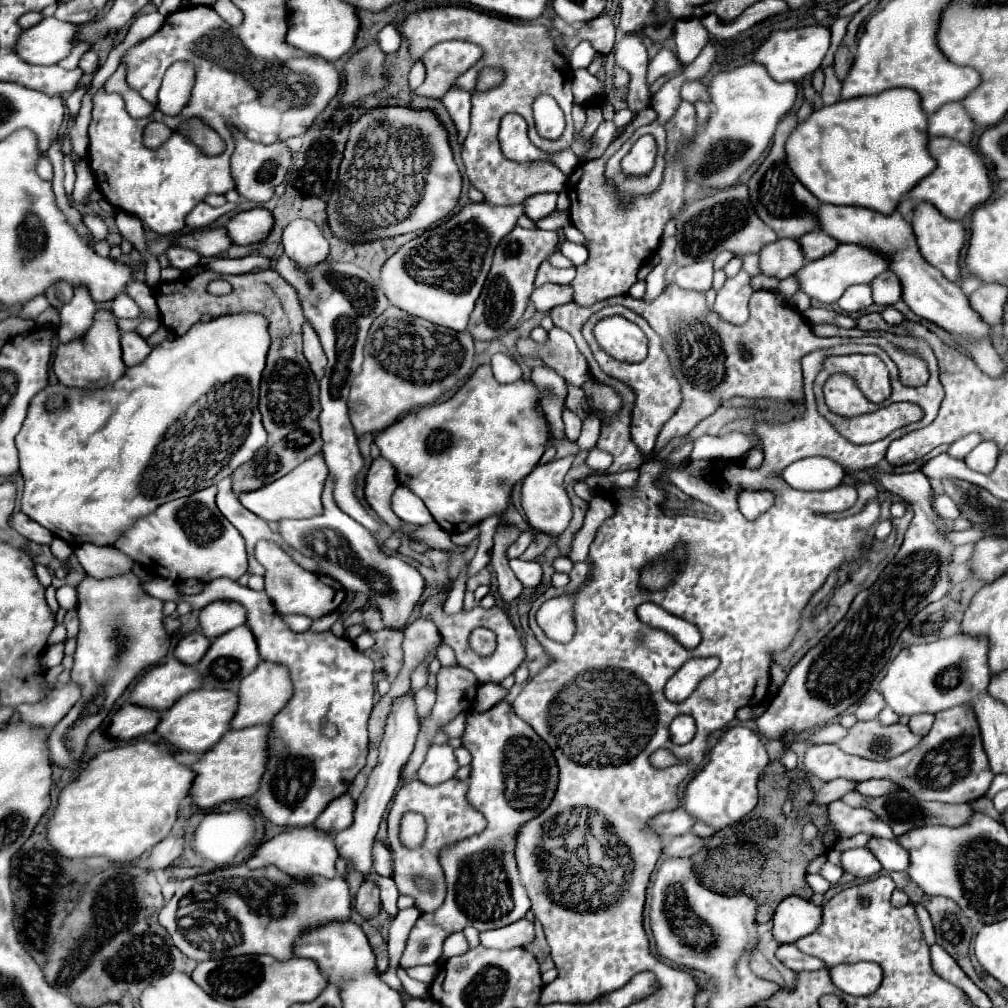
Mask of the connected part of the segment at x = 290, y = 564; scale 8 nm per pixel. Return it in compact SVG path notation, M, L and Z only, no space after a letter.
M267 540L259 542L255 548L255 558L265 566L265 590L271 596L271 600L275 602L275 608L279 610L279 614L303 614L303 616L317 620L317 618L333 612L335 608L339 608L347 596L345 588L337 580L333 580L331 576L325 576L325 574L315 574L315 572L303 570L277 544L271 544Z

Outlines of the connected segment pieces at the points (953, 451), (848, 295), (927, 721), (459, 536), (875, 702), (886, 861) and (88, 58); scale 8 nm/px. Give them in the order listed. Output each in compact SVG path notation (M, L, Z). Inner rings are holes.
M969 434L969 436L965 436L965 438L957 440L957 442L953 442L953 444L949 446L947 454L955 456L955 458L965 458L965 456L967 456L975 446L979 446L981 442L983 442L983 438L981 438L979 434Z
M857 284L857 286L851 286L847 288L847 292L839 298L839 308L845 310L845 312L859 312L859 310L865 310L873 304L873 298L871 298L871 288L865 286L865 284Z
M915 714L915 716L911 716L911 720L909 720L909 728L911 728L913 732L919 732L921 736L925 736L925 734L931 730L933 720L935 720L933 714Z
M475 524L475 526L471 526L471 528L465 532L457 532L451 535L451 541L453 543L463 543L463 545L468 545L479 536L479 526Z
M869 690L863 700L855 708L855 716L859 720L873 720L879 716L879 712L885 708L885 700L879 690Z
M871 838L867 842L867 848L875 854L875 858L881 862L881 866L887 872L893 870L907 870L909 868L909 852L893 842L893 840L885 840L885 838Z
M93 50L85 52L85 54L81 56L81 60L79 60L79 68L81 68L85 74L97 72L97 68L99 68L99 58L97 58L97 54L95 54Z

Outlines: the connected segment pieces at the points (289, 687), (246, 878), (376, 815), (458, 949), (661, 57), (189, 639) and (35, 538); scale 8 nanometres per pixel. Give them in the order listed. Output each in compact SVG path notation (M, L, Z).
M261 662L249 676L243 678L239 686L239 708L231 726L239 730L239 728L249 728L249 726L269 724L273 716L281 712L281 708L287 704L291 696L293 696L293 682L289 678L287 666L283 668L281 664L275 664L275 662Z
M245 864L241 866L231 866L231 868L221 868L209 874L201 874L197 878L183 880L181 886L177 888L175 896L165 904L165 908L159 914L159 924L167 928L171 934L175 946L191 960L201 962L201 960L211 960L217 958L203 948L191 944L185 936L183 930L177 924L177 908L179 900L189 896L189 890L197 884L229 884L223 888L221 896L217 898L219 906L237 920L239 932L243 936L243 942L239 946L233 946L227 950L227 956L231 950L235 950L239 956L241 954L269 954L277 956L277 960L287 960L293 958L291 952L291 942L295 942L295 936L299 932L305 932L307 928L315 924L323 924L327 920L343 920L349 918L349 908L351 908L351 894L349 894L349 884L345 878L333 878L333 880L321 880L321 878L309 878L307 882L297 882L291 880L287 874L279 872L277 868L259 868L259 870L249 870Z
M409 690L407 694L403 694L401 698L397 698L393 702L393 710L387 718L383 740L379 744L377 766L371 770L365 790L355 800L355 812L353 812L355 820L353 820L353 824L347 830L343 830L335 836L335 846L339 850L339 856L345 858L349 864L353 864L353 868L357 868L361 874L367 874L367 872L373 870L373 866L371 866L373 838L379 830L379 822L381 822L389 802L393 800L395 788L399 784L399 768L403 768L403 764L407 762L407 756L411 754L411 748L415 744L417 732L419 732L419 714L417 714L417 708L415 708L413 690Z
M457 932L457 934L451 934L445 944L443 944L443 956L441 960L447 960L455 954L465 954L469 950L469 944L467 944L467 938L463 932Z
M661 48L657 54L657 60L651 60L651 64L649 64L649 74L647 74L649 84L653 84L659 76L673 74L679 66L681 66L681 62L677 60L677 56L671 50Z
M191 632L179 640L179 644L175 648L175 658L185 664L197 664L209 650L209 644L211 644L211 640L205 634Z
M13 512L11 514L11 520L9 520L11 528L17 530L21 536L25 536L27 540L31 542L37 542L37 544L51 544L53 536L47 528L39 526L37 522L33 522L29 516L25 516L23 512Z

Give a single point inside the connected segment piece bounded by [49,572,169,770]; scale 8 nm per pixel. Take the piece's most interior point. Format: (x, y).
(121, 633)

